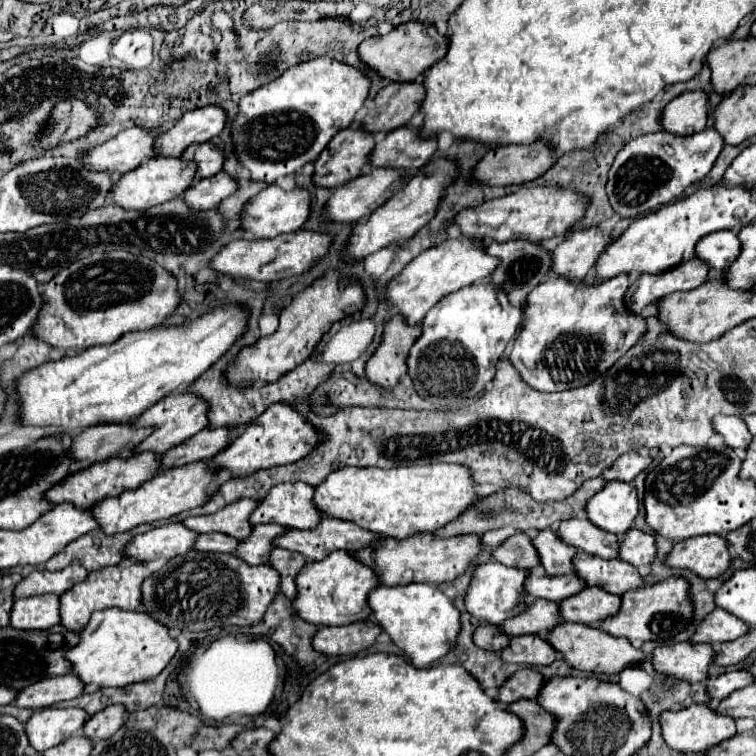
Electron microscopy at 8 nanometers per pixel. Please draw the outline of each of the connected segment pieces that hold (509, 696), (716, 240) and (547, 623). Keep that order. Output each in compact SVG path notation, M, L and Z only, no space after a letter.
M530 667L518 669L498 689L498 701L502 701L504 705L510 705L518 699L536 699L542 683L544 683L544 677L538 671Z
M716 231L714 235L706 235L706 239L698 243L696 257L704 259L712 269L722 271L738 259L740 249L742 245L734 231Z
M530 599L530 605L522 613L502 621L498 629L508 637L526 633L544 637L546 631L550 631L550 627L558 625L558 621L558 603L546 599Z

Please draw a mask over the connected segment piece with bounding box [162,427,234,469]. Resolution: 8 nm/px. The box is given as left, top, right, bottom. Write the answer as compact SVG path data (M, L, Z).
M206 427L198 435L190 437L182 445L162 455L162 469L180 467L194 461L208 461L224 451L232 439L232 427Z

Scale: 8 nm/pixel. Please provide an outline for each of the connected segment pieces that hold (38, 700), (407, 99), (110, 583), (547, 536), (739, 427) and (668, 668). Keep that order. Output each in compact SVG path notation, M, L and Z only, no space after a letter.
M66 673L60 677L40 679L38 683L28 685L26 689L22 689L18 693L18 697L14 699L14 705L24 707L24 709L44 709L54 703L74 699L74 697L82 695L82 691L84 691L82 683L78 683L78 679L74 679L74 675Z
M422 81L412 83L390 83L374 99L376 111L368 113L364 119L364 129L370 133L394 131L406 125L412 115L420 109L426 95Z
M122 561L114 567L106 567L106 569L88 573L88 577L82 583L74 585L60 597L60 623L68 631L78 633L88 623L90 611L108 609L108 607L118 607L124 611L138 611L138 603L142 597L140 585L142 585L142 579L146 579L146 575L152 575L152 571L148 571L146 565L138 567L138 563L126 563L126 561Z
M544 529L532 539L534 549L538 551L540 565L546 569L546 575L570 575L574 573L574 567L570 565L570 559L576 555L574 547L566 547L556 537L556 531Z
M718 415L712 419L712 427L714 431L724 439L726 447L734 447L734 449L746 449L746 443L752 441L752 435L746 431L746 425L742 423L742 419L738 417L726 417L726 415Z
M674 643L662 645L652 651L652 665L662 675L672 675L688 683L706 681L708 667L712 665L714 649L708 643Z

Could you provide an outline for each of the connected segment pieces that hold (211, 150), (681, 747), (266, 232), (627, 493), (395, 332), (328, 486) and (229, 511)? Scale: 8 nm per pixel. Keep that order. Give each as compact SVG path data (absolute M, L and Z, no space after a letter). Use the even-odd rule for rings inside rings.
M206 141L206 143L200 143L200 145L190 145L182 153L182 159L196 161L198 163L198 179L204 179L204 177L212 177L212 175L222 171L222 165L226 161L226 153L224 153L222 145L212 147Z
M706 703L690 705L686 709L682 709L682 711L664 711L664 713L660 713L660 729L662 729L662 739L666 741L666 745L670 749L682 753L682 755L706 751L714 743L730 739L730 735L736 733L734 719L716 715Z
M268 185L264 191L260 191L254 199L246 203L242 213L242 229L252 233L256 239L294 233L302 229L302 225L308 221L310 205L312 205L312 193L304 187L294 187L292 191L284 191L278 185Z
M608 481L608 483L604 485L604 489L598 491L598 493L586 503L586 515L588 515L588 519L590 519L596 527L600 527L602 531L610 531L610 533L622 537L622 535L630 529L632 521L634 521L636 515L638 515L638 495L636 495L636 489L634 489L630 483Z
M392 311L392 319L384 327L382 343L366 363L368 379L380 387L394 387L394 383L408 371L408 351L420 335L420 325L410 327L400 313Z
M430 463L430 465L414 465L414 467L394 467L394 469L378 469L378 467L340 467L332 471L324 483L320 483L314 491L314 505L320 513L356 523L362 529L368 529L372 533L394 537L394 539L406 539L414 533L422 531L436 531L438 527L444 527L448 521L458 517L478 495L474 495L472 489L474 481L470 479L470 473L466 467L450 465L450 463Z
M240 499L230 503L228 507L212 513L212 515L202 515L202 517L186 517L182 519L184 527L192 529L194 533L226 533L234 539L246 539L250 535L250 523L248 515L256 507L256 501L250 499Z

